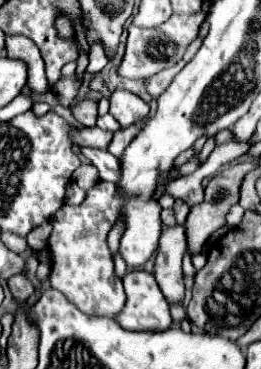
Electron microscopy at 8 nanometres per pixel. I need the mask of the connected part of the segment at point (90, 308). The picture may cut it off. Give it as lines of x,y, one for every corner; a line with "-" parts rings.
100,180
96,186
92,186
88,190
88,196
80,206
68,206
66,204
58,210
58,214
54,214
54,220
52,220
54,230
52,230
52,236
48,240
48,246
52,252
52,274
50,274
52,286
56,290
60,290
62,294
66,294
68,300
74,302
86,314
116,318
126,304
126,294
124,294
122,282
114,274
114,262
112,262
112,256
110,256
108,244
106,244
106,234
116,224
118,208
122,208
122,200
118,200
116,184

